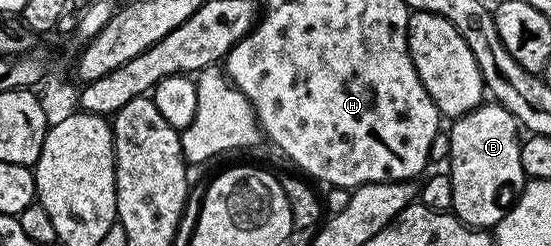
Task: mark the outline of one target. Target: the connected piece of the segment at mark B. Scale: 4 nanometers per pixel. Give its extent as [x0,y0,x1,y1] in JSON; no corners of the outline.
[449,103,525,230]

